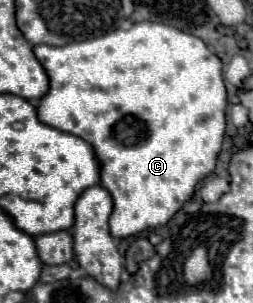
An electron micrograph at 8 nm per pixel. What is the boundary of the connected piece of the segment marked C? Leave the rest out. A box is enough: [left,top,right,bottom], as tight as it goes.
[34,22,228,238]

